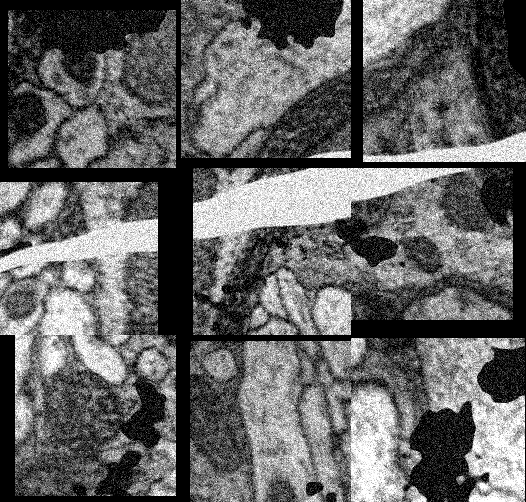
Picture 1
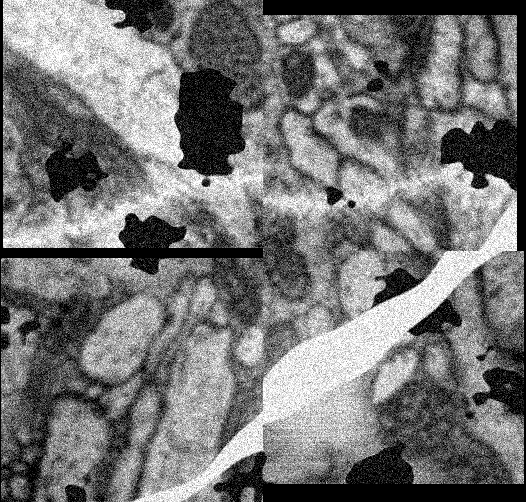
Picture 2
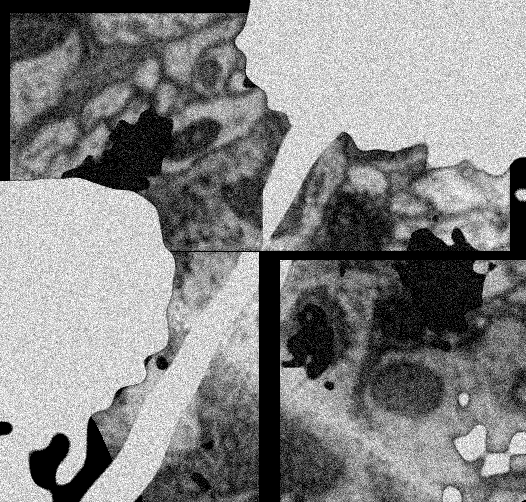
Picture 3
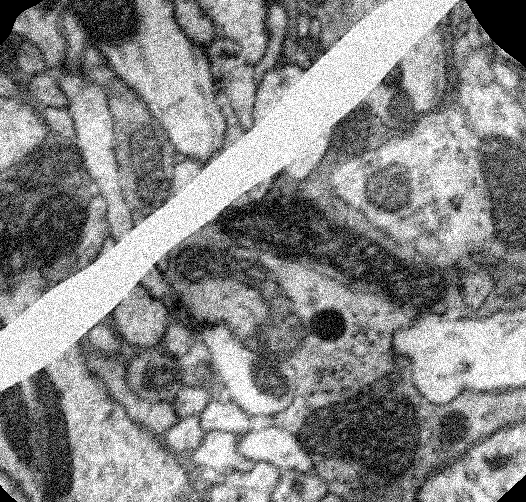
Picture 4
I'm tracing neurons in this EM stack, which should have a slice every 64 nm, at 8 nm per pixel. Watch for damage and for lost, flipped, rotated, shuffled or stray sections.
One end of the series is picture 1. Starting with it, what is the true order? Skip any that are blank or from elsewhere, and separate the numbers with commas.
1, 2, 4, 3

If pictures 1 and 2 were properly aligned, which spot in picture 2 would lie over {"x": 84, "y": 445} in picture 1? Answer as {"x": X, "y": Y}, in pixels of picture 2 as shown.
{"x": 421, "y": 447}

